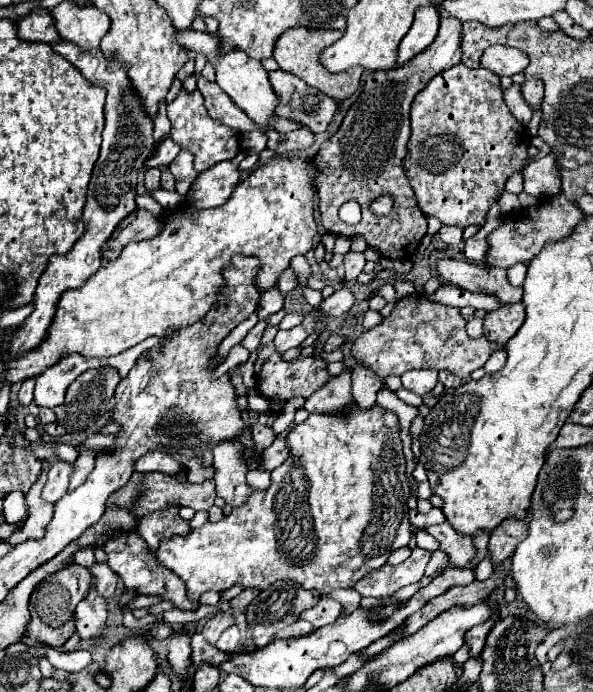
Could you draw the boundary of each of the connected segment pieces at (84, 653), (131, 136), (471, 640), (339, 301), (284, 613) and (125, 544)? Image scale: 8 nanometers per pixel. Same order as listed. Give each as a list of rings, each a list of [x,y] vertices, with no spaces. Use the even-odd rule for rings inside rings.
[[[46,648],[48,660],[54,668],[66,670],[66,672],[80,672],[86,666],[92,664],[92,656],[88,650],[74,650],[74,652],[62,652],[56,648]]]
[[[60,40],[56,44],[50,44],[52,50],[64,58],[68,58],[86,80],[90,80],[96,86],[106,88],[106,126],[102,132],[102,150],[100,158],[94,166],[92,180],[88,186],[88,200],[82,212],[84,220],[84,234],[76,240],[72,250],[64,256],[54,256],[48,260],[46,270],[42,272],[38,280],[38,288],[34,294],[34,312],[26,318],[20,330],[14,332],[12,344],[10,344],[10,356],[22,356],[28,350],[32,350],[40,340],[44,338],[48,326],[52,324],[52,314],[56,312],[56,302],[60,300],[60,294],[70,288],[80,288],[100,266],[102,256],[100,248],[102,244],[112,236],[116,226],[126,218],[130,212],[136,210],[136,184],[138,184],[138,170],[144,166],[148,156],[154,150],[154,136],[152,136],[152,118],[148,118],[140,96],[136,94],[126,68],[116,58],[108,60],[100,48],[92,50],[80,50],[68,40]]]
[[[491,618],[488,622],[484,622],[482,626],[474,626],[472,630],[466,632],[464,644],[470,648],[470,656],[472,656],[472,658],[478,658],[478,656],[480,656],[482,646],[484,646],[484,642],[486,642],[486,636],[488,636],[488,632],[490,632],[490,626],[494,626],[496,621],[497,619]]]
[[[348,288],[336,290],[330,298],[322,300],[322,312],[328,316],[346,316],[354,306],[354,294]]]
[[[280,580],[280,582],[274,582],[272,586],[268,586],[266,590],[262,590],[252,600],[252,604],[248,606],[248,614],[246,614],[246,620],[252,626],[252,634],[256,638],[256,646],[260,646],[260,648],[268,646],[276,638],[276,634],[280,630],[284,630],[290,624],[294,624],[300,618],[300,614],[304,610],[316,606],[318,600],[320,600],[320,594],[316,590],[306,590],[300,584],[296,584],[296,582]]]
[[[128,534],[128,538],[116,538],[116,542],[108,542],[108,546],[104,546],[104,552],[108,556],[108,566],[122,578],[126,590],[134,594],[144,594],[144,596],[160,596],[172,602],[178,610],[196,612],[200,608],[200,602],[188,598],[186,586],[180,578],[176,578],[176,574],[156,566],[156,558],[152,558],[152,550],[146,546],[146,542],[138,534]]]

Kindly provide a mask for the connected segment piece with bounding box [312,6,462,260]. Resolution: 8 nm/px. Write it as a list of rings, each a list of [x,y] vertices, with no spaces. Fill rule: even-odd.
[[[442,6],[438,10],[440,30],[434,42],[402,66],[370,72],[358,100],[350,106],[338,132],[328,138],[312,158],[312,164],[318,172],[316,194],[320,222],[326,232],[344,238],[362,236],[368,248],[376,248],[380,256],[388,260],[412,260],[420,240],[428,230],[426,218],[416,204],[414,190],[402,168],[402,160],[406,156],[406,142],[410,138],[410,104],[414,96],[436,74],[460,64],[462,56],[462,22],[450,18]],[[384,194],[394,200],[394,208],[386,216],[376,216],[370,210],[370,202]],[[350,200],[356,200],[362,208],[362,220],[356,226],[344,224],[338,218],[338,208]]]

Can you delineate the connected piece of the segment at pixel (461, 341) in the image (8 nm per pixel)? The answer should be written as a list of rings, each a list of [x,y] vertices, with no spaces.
[[[410,294],[396,302],[388,318],[358,338],[358,344],[352,346],[352,356],[372,368],[382,380],[412,368],[448,370],[464,380],[476,368],[482,368],[494,350],[504,350],[504,346],[488,342],[486,338],[468,338],[458,308],[430,302],[420,294]]]

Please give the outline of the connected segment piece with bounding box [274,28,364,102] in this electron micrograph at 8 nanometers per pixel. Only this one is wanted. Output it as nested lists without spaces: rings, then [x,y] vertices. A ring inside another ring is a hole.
[[[286,30],[282,34],[282,38],[276,42],[276,50],[274,50],[274,60],[278,62],[280,70],[298,76],[300,80],[304,80],[308,86],[314,86],[318,90],[322,90],[324,94],[328,94],[330,98],[334,98],[336,102],[342,102],[346,98],[350,98],[358,86],[360,86],[360,76],[362,76],[362,68],[348,68],[344,72],[332,74],[324,68],[324,64],[320,62],[320,54],[334,44],[338,38],[342,38],[344,32],[340,30]]]

